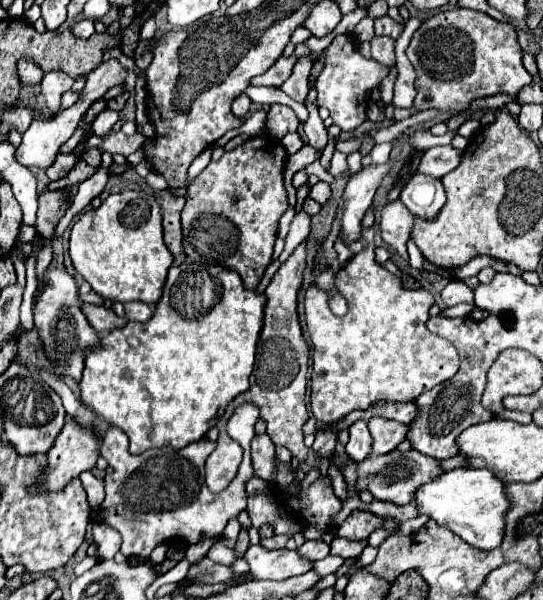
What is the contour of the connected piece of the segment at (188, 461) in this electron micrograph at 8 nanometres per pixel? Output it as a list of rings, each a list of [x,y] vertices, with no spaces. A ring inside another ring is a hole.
[[[252,404],[238,406],[232,419],[229,419],[227,432],[240,444],[244,454],[236,478],[226,490],[216,494],[216,498],[204,484],[204,460],[212,454],[216,446],[214,442],[202,438],[184,446],[182,450],[172,450],[166,446],[132,456],[126,446],[126,434],[116,426],[108,426],[100,452],[114,470],[112,474],[104,476],[106,498],[100,510],[104,510],[104,522],[120,532],[120,552],[126,558],[148,558],[160,542],[170,538],[180,538],[188,544],[196,544],[200,538],[216,538],[224,532],[230,518],[238,518],[238,514],[246,510],[246,482],[254,476],[250,462],[250,440],[254,438],[256,420],[258,408]],[[128,514],[140,514],[140,518],[136,520]]]

